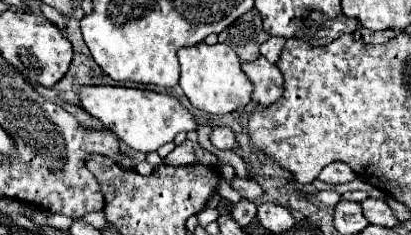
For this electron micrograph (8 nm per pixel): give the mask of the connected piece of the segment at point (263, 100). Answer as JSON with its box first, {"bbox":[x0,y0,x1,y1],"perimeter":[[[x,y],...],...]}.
{"bbox":[243,57,283,107],"perimeter":[[[257,57],[251,63],[243,63],[243,71],[245,75],[251,79],[253,83],[253,95],[251,99],[263,107],[269,107],[271,103],[275,103],[281,93],[283,93],[283,75],[277,69],[277,65],[269,63],[263,57]]]}

